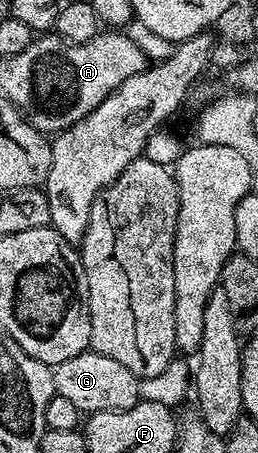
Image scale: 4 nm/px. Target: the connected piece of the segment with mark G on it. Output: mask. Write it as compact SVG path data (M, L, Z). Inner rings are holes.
M88 351L73 359L65 359L65 363L54 366L53 372L56 394L71 400L73 407L77 407L83 415L125 411L141 400L140 378L135 377L133 371L129 371L129 367L109 359L109 355Z

